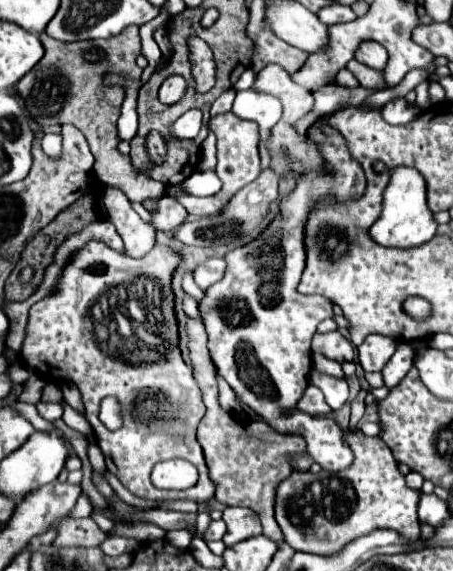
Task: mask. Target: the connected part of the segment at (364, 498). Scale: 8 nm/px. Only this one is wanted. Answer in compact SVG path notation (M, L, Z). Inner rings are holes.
M345 431L345 441L353 451L353 463L337 473L331 471L307 471L313 459L303 453L293 459L293 471L289 479L281 481L276 490L275 519L285 535L285 541L295 551L307 551L317 555L331 555L339 551L351 539L367 535L377 527L397 529L407 539L419 537L417 503L421 491L407 487L403 473L397 469L395 457L381 437L365 437L363 431ZM317 481L317 493L311 501L303 499L303 493Z

